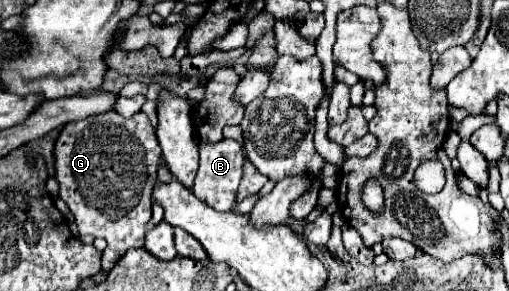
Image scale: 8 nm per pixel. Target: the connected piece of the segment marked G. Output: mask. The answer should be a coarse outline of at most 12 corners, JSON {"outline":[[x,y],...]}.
{"outline":[[142,111],[68,123],[60,199],[106,239],[104,271],[144,245],[162,165]]}

